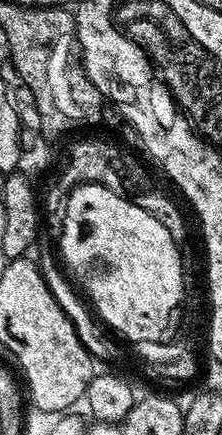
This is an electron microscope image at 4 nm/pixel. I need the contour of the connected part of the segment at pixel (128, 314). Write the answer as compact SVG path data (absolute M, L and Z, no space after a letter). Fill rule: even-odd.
M100 184L76 185L65 198L67 206L63 209L63 234L59 237L59 253L63 256L62 264L73 277L75 272L74 280L81 289L83 284L82 292L90 308L108 330L116 329L120 338L127 333L131 333L131 337L155 337L155 333L163 329L163 321L167 321L171 305L178 305L175 297L185 297L183 257L179 254L182 252L169 231L165 231L165 227L161 227L161 223L157 223L149 211L145 211L134 200L126 201L121 194Z

